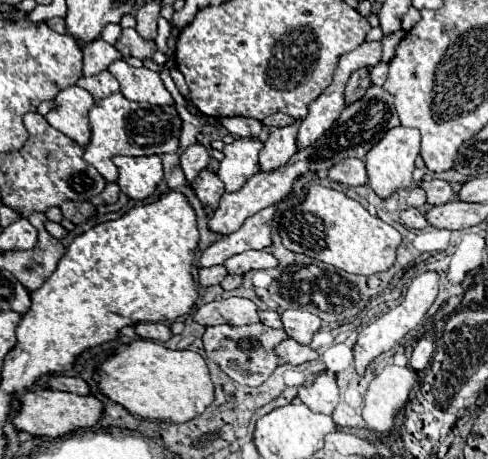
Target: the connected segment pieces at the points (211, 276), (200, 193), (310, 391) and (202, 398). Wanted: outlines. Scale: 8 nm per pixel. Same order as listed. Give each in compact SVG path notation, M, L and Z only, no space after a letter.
M223 264L209 266L209 268L199 268L199 282L205 288L213 286L213 284L221 284L225 276L227 276L227 268Z
M207 168L195 178L195 182L191 184L191 188L195 190L197 198L201 200L201 204L203 204L205 208L217 208L219 198L221 198L221 194L225 192L223 182L219 180L219 176L217 176L215 172L207 170Z
M323 372L315 378L313 384L299 388L299 400L309 406L313 412L333 414L339 402L339 388L333 372Z
M135 340L125 350L109 358L109 372L101 372L99 390L113 402L125 406L133 416L145 420L163 420L163 422L189 422L203 414L203 410L213 402L213 382L205 364L205 358L191 350L169 350L153 340Z

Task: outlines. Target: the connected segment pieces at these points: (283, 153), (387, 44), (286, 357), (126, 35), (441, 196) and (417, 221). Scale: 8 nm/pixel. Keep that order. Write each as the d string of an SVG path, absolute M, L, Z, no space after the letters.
M299 122L285 128L275 128L269 134L259 154L261 172L277 170L279 166L289 162L289 158L297 152L297 128L299 128Z
M399 30L399 32L395 32L395 34L391 34L391 36L387 36L387 38L381 40L381 44L383 44L383 58L381 58L381 62L387 64L387 62L393 60L395 50L397 50L397 46L399 46L399 42L401 42L403 36L405 36L405 32Z
M293 338L283 340L283 342L275 348L275 352L283 358L283 362L293 364L293 366L303 364L303 362L309 362L309 360L317 360L317 358L319 358L317 350L313 350L311 346L303 346L303 344L295 342Z
M125 28L121 38L117 40L115 48L123 56L153 56L153 52L157 50L155 42L145 40L143 36L139 36L139 32L135 28Z
M433 178L433 180L429 180L429 182L423 180L421 186L423 186L425 192L427 192L427 202L433 204L433 206L459 200L457 192L455 192L455 190L451 188L451 184L445 182L445 180L437 180L437 178Z
M409 208L409 210L401 212L401 224L405 224L407 228L417 228L417 230L423 230L429 226L427 218L417 208Z

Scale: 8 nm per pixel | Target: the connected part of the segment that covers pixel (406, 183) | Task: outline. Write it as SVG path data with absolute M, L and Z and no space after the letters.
M397 126L389 130L369 152L365 158L367 164L367 176L369 186L375 190L379 198L389 198L393 192L401 188L411 188L413 184L413 170L415 170L415 158L419 156L419 130Z

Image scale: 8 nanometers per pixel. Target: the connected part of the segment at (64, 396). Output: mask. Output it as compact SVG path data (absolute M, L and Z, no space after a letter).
M47 388L47 390L29 390L23 394L21 412L13 420L13 424L17 430L29 432L33 436L57 438L75 432L79 428L91 428L99 422L101 416L103 416L103 402L99 402L95 396L79 396Z

